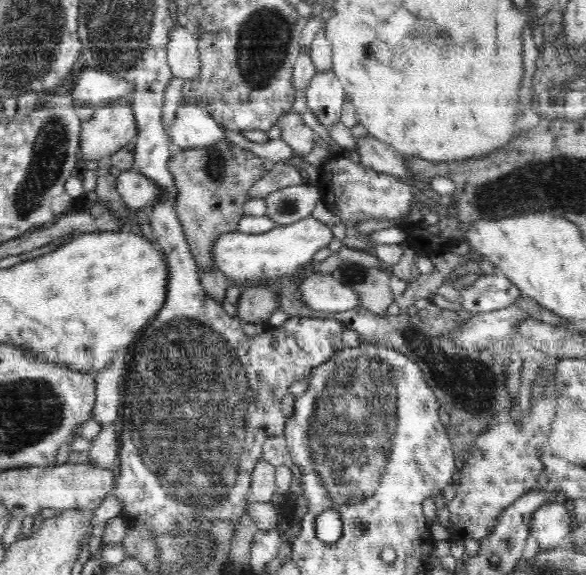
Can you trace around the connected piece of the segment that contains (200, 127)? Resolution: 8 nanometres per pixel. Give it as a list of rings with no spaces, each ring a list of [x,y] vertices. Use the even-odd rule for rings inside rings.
[[[187,106],[176,111],[173,123],[169,125],[169,135],[169,141],[181,150],[231,142],[212,115],[197,106]]]

